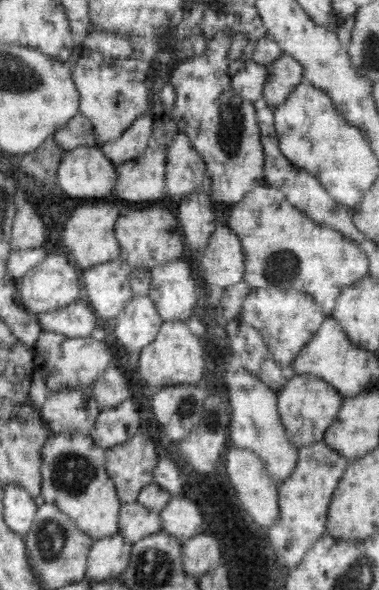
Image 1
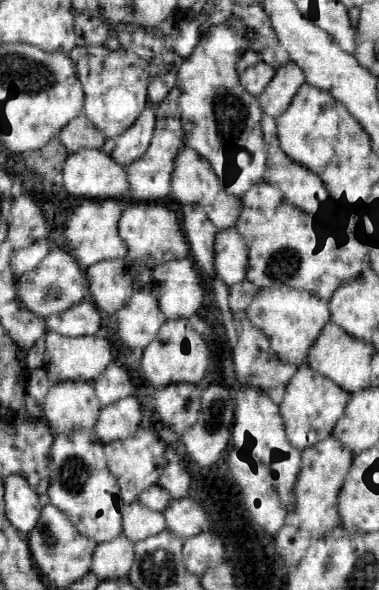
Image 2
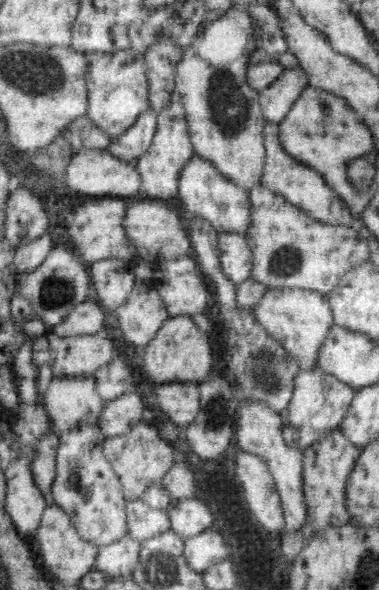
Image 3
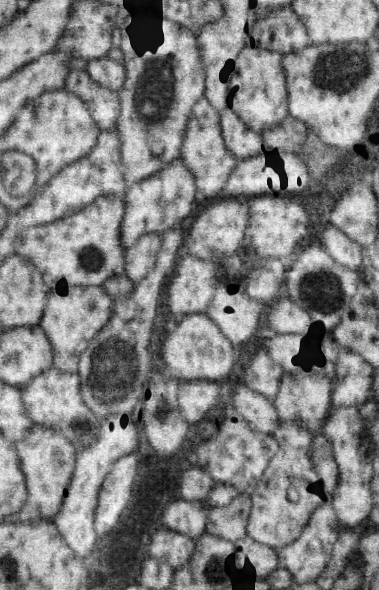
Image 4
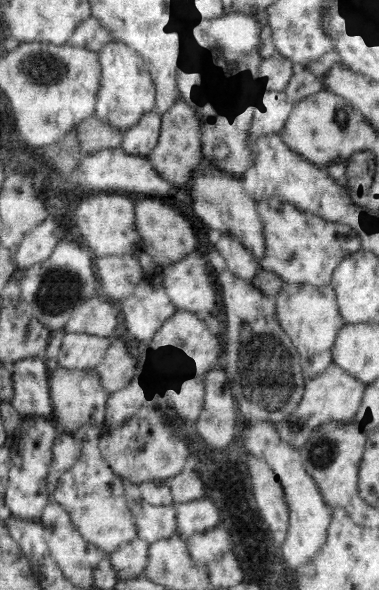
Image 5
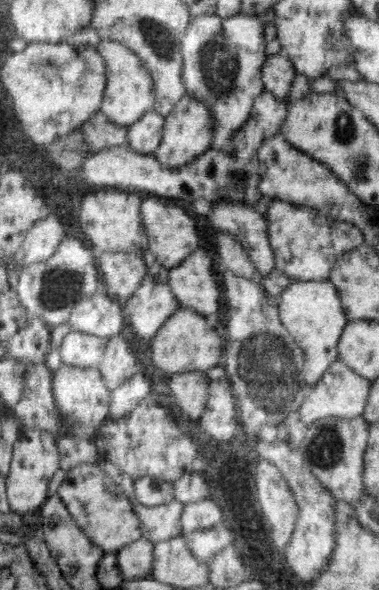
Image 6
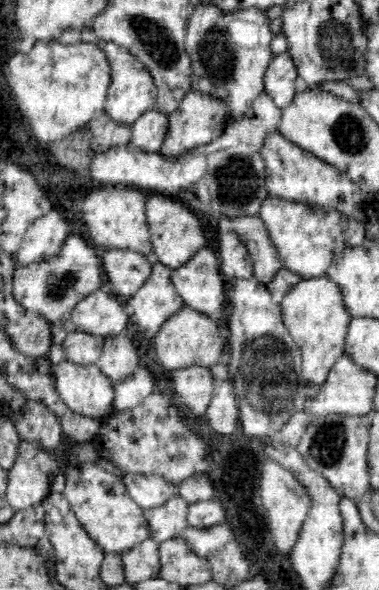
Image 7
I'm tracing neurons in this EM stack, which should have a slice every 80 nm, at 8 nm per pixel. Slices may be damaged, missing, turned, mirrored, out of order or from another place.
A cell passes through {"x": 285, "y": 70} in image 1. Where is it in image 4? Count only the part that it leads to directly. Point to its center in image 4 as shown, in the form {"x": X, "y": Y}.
{"x": 103, "y": 103}

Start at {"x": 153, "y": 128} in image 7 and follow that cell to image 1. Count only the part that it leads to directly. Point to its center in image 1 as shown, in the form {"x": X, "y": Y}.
{"x": 134, "y": 142}

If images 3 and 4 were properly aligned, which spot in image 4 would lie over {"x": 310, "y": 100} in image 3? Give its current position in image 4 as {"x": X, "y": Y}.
{"x": 68, "y": 100}

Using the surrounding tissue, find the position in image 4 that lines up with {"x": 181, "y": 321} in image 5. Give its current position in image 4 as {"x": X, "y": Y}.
{"x": 197, "y": 321}

